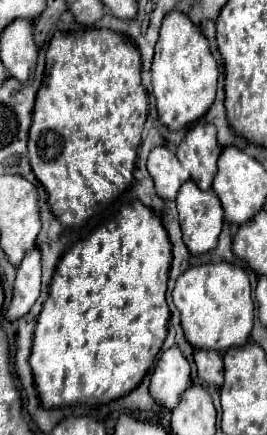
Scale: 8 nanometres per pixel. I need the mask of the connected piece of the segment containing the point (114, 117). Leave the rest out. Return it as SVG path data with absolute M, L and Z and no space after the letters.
M88 29L84 33L56 31L50 39L46 79L36 95L28 155L36 179L46 187L50 209L62 225L80 227L132 183L136 147L148 117L148 95L140 71L140 51L124 33L110 29Z

